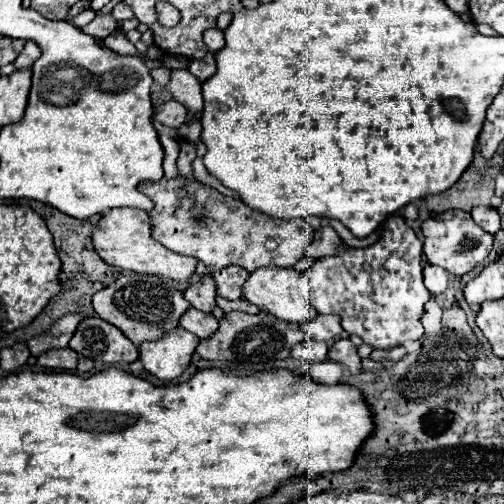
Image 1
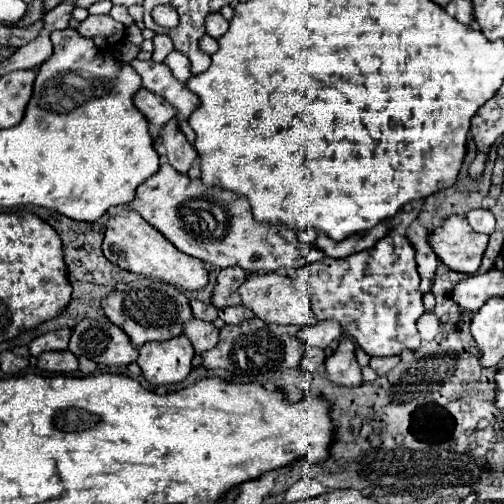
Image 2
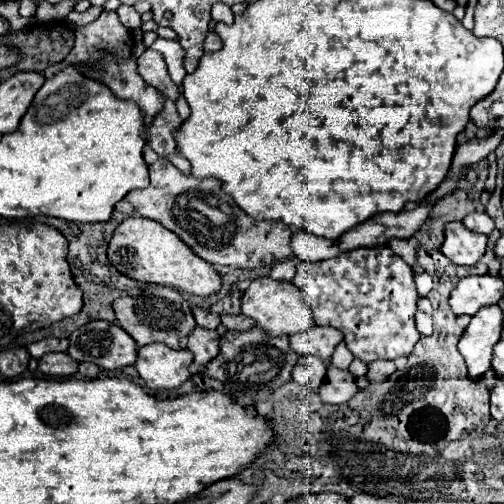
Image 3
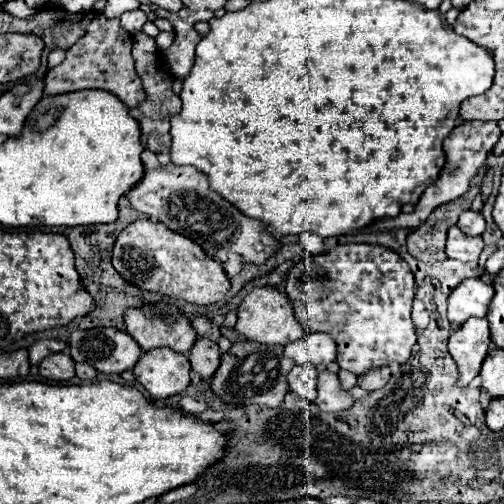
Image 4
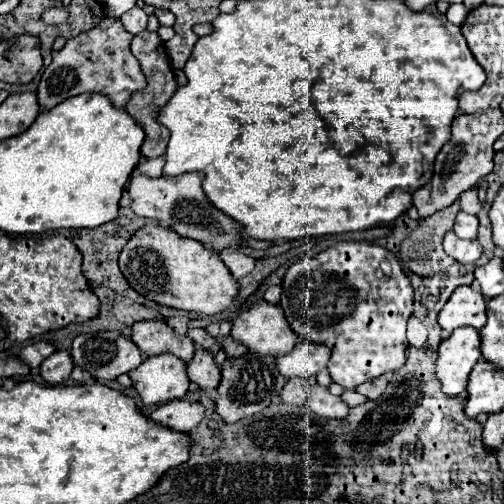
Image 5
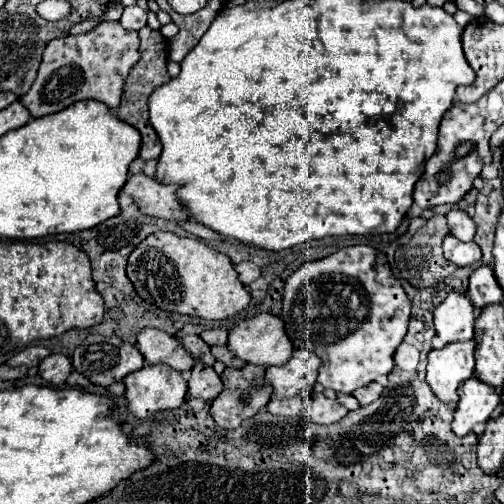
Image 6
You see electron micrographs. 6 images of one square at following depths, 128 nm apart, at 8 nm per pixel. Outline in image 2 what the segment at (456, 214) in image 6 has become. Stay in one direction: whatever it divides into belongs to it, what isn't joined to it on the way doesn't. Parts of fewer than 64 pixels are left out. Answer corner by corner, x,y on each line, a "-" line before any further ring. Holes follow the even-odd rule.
470,210
466,214
466,220
476,232
482,232
482,234
494,232
494,216
490,210

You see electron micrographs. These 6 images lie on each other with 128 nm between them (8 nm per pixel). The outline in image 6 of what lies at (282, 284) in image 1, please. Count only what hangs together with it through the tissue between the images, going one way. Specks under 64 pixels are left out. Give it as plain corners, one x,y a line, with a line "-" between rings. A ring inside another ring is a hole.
256,314
230,330
228,348
246,364
282,366
292,358
292,342
274,314

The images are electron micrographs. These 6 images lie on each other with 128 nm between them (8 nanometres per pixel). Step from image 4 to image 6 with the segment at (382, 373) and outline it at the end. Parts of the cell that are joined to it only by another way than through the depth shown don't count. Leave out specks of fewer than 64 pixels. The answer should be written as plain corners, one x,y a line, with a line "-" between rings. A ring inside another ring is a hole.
372,382
368,388
358,388
352,396
360,402
360,406
366,406
366,404
374,402
380,396
380,392
382,392
382,386
378,382

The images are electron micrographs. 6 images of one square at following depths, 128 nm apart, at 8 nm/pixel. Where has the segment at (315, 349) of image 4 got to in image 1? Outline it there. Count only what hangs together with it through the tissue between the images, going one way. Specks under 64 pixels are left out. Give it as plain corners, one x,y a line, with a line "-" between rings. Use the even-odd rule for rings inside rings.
316,316
316,318
308,320
306,324
302,324
302,330
314,340
332,344
338,338
338,334
342,332
340,316

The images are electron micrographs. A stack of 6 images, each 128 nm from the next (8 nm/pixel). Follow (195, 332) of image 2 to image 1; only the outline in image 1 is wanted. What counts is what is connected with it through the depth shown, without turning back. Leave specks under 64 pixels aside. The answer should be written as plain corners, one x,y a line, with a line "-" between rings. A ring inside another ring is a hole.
190,308
180,318
180,326
186,328
188,332
196,334
200,340
206,340
218,330
218,320
212,314
204,314
204,312
196,310
196,308

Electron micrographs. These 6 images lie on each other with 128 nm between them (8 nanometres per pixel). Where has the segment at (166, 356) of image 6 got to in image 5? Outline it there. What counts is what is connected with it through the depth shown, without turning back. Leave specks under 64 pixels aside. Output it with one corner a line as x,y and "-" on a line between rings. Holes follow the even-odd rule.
144,320
132,326
132,340
148,358
158,354
174,354
182,362
190,362
196,348
188,336
178,336
164,320

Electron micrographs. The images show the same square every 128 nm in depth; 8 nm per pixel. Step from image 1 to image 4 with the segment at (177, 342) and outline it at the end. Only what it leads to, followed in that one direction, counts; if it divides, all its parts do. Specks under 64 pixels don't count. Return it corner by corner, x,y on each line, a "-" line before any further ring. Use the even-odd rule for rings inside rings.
172,348
144,352
132,372
152,400
176,396
190,384
190,362
184,354
176,354

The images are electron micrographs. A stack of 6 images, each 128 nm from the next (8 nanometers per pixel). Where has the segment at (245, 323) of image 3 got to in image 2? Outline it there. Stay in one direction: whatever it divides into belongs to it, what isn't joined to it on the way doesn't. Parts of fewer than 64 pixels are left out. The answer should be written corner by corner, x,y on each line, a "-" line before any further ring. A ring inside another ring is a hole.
226,306
226,308
220,308
220,318
226,322
226,324
242,324
246,322
248,318
254,318
252,310
246,310
240,306

